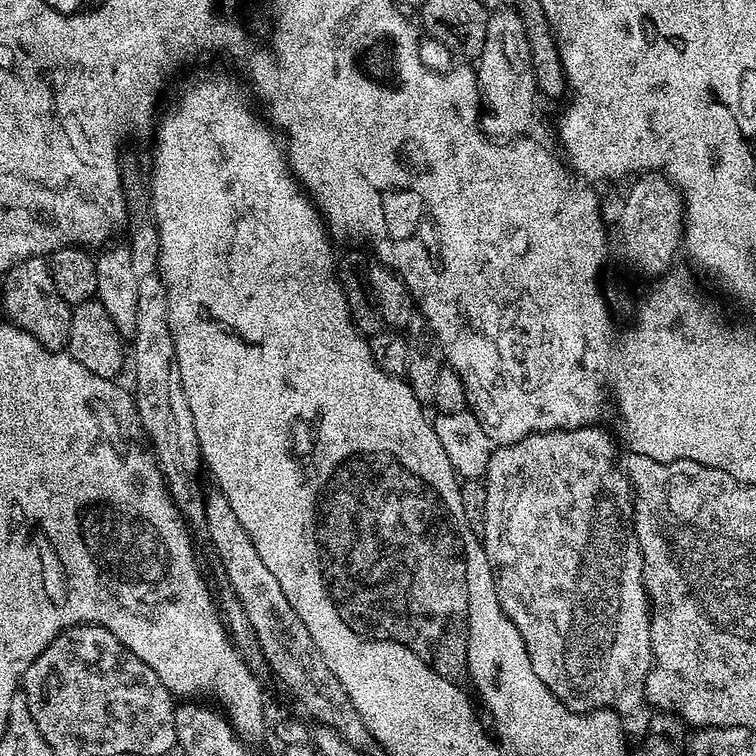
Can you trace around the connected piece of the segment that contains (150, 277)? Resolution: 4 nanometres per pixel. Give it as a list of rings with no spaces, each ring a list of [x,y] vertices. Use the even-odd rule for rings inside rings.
[[[151,223],[140,224],[132,232],[130,239],[132,250],[132,266],[134,268],[134,282],[138,284],[138,320],[136,322],[136,335],[130,340],[130,360],[136,363],[136,388],[134,387],[134,399],[136,402],[136,414],[139,427],[143,435],[148,436],[147,443],[154,453],[160,471],[164,474],[164,482],[172,494],[172,502],[179,509],[179,515],[189,525],[191,523],[197,530],[204,527],[204,497],[196,485],[196,475],[202,472],[202,461],[200,458],[200,443],[198,434],[194,430],[194,418],[190,414],[190,404],[186,402],[186,394],[182,390],[180,371],[176,365],[174,344],[172,342],[172,331],[168,328],[168,307],[164,294],[164,284],[160,281],[160,269],[158,257],[160,251],[156,245],[156,229]]]

